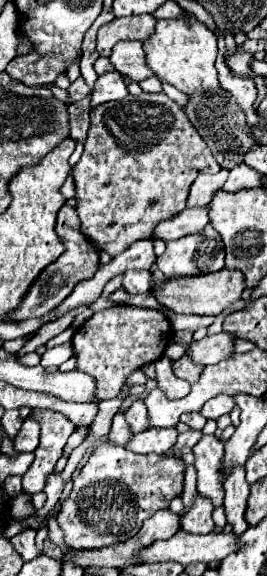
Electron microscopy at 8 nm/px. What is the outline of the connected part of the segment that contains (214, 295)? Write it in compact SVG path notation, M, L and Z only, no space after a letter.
M222 269L216 273L194 275L194 277L174 277L174 279L166 279L162 285L156 285L152 281L152 293L162 305L172 309L174 313L192 313L192 315L218 315L226 307L240 301L244 289L246 289L244 275L238 269L234 271Z

